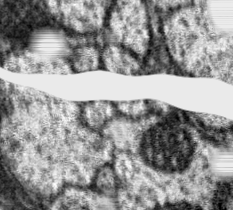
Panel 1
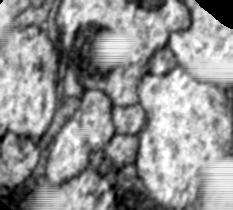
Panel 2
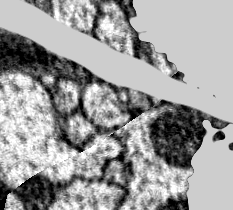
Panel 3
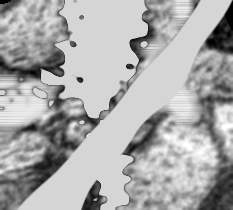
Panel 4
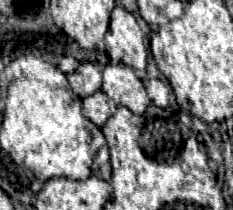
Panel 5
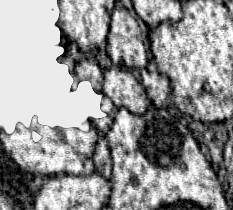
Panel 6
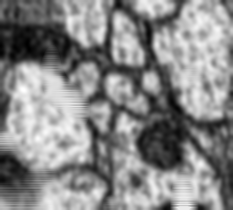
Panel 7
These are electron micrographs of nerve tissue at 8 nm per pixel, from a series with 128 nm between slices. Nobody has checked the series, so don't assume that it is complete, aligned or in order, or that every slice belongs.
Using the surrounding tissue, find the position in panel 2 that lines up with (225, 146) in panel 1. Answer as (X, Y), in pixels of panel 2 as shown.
(49, 13)

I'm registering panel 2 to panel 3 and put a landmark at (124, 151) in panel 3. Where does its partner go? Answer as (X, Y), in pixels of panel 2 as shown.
(145, 74)

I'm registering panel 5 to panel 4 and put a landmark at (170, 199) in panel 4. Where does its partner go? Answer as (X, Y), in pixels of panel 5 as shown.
(20, 123)

